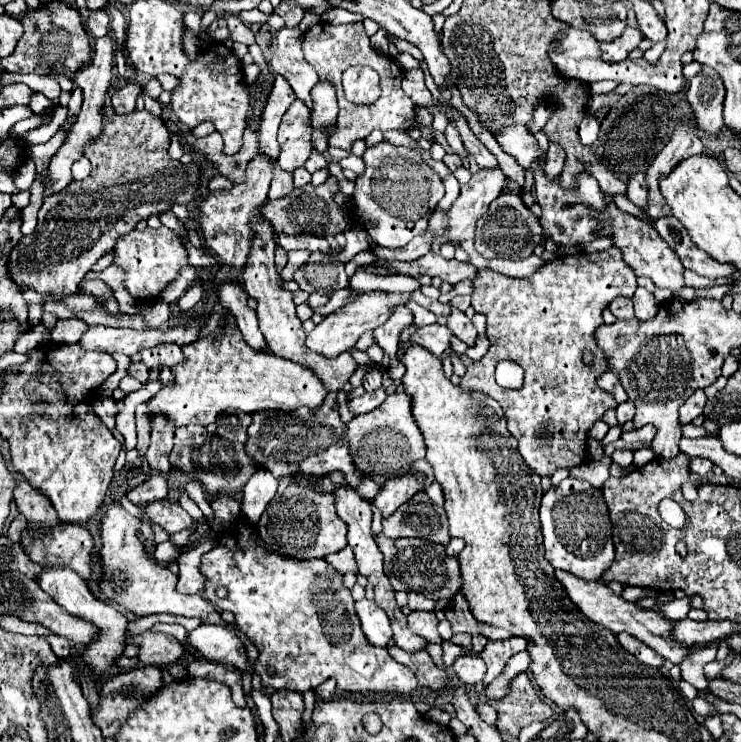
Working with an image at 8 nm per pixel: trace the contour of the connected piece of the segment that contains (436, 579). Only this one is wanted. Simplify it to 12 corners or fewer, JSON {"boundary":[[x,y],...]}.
{"boundary":[[377,536],[393,590],[453,598],[461,568],[443,544]]}

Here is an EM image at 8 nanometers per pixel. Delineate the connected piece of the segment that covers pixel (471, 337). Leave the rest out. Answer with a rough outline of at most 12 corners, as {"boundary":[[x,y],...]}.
{"boundary":[[451,306],[449,328],[467,346],[473,346],[477,330],[461,310]]}

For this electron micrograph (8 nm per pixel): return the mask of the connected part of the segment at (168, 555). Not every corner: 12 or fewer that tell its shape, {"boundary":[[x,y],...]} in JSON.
{"boundary":[[170,540],[156,545],[154,558],[169,562],[183,552]]}

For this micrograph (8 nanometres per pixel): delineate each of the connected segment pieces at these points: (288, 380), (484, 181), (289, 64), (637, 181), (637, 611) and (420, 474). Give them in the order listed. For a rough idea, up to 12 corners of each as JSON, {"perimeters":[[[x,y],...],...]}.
{"perimeters":[[[213,302],[175,382],[145,402],[175,428],[327,396],[309,368],[245,346]],[[499,166],[479,168],[447,214],[435,210],[429,230],[449,226],[447,242],[459,242],[471,256],[475,224],[501,194]],[[299,28],[277,30],[269,66],[311,108],[319,76],[303,58]],[[645,172],[635,174],[627,184],[627,198],[647,208],[649,186]],[[555,570],[571,602],[613,634],[633,634],[679,664],[669,620],[615,596],[605,582]],[[417,460],[409,474],[387,480],[371,500],[389,518],[433,482],[433,468]]]}

